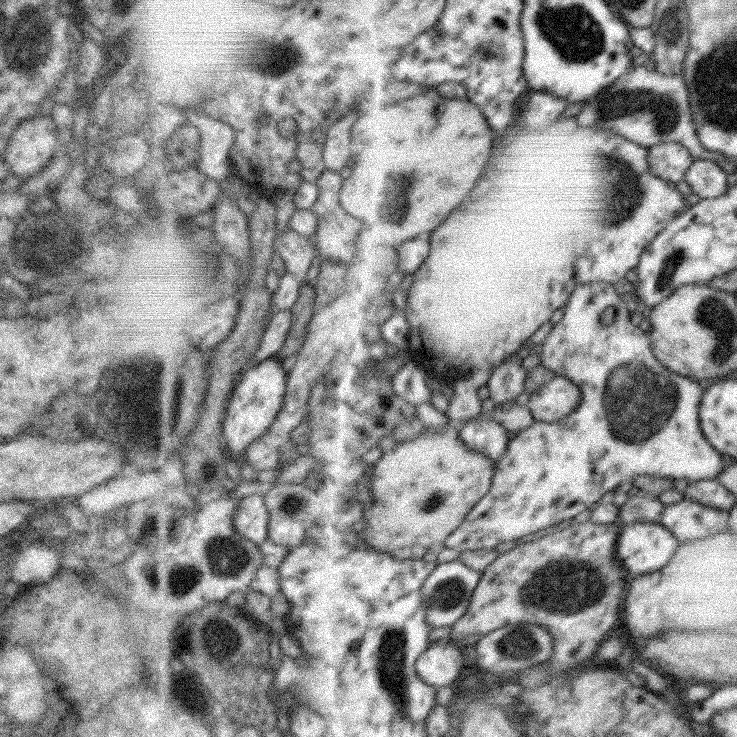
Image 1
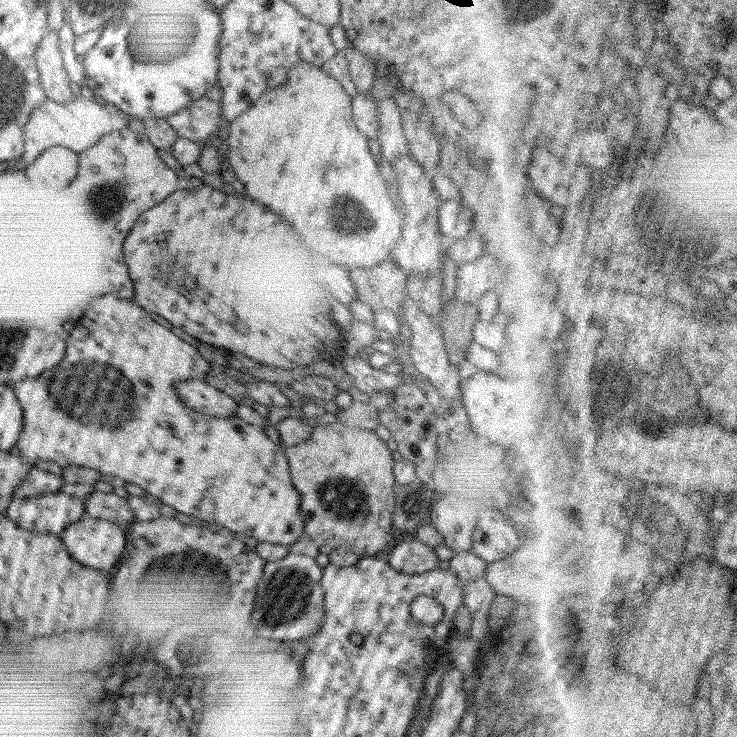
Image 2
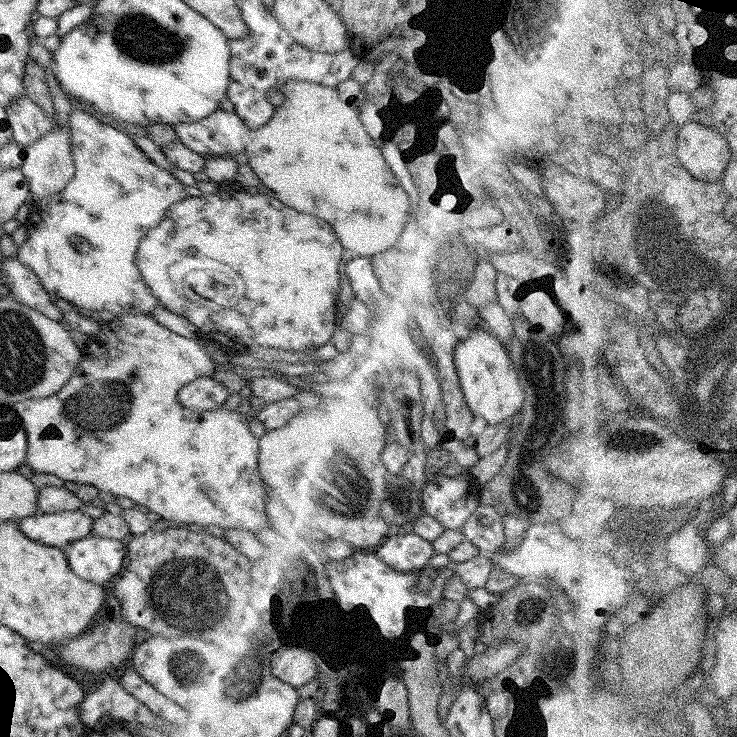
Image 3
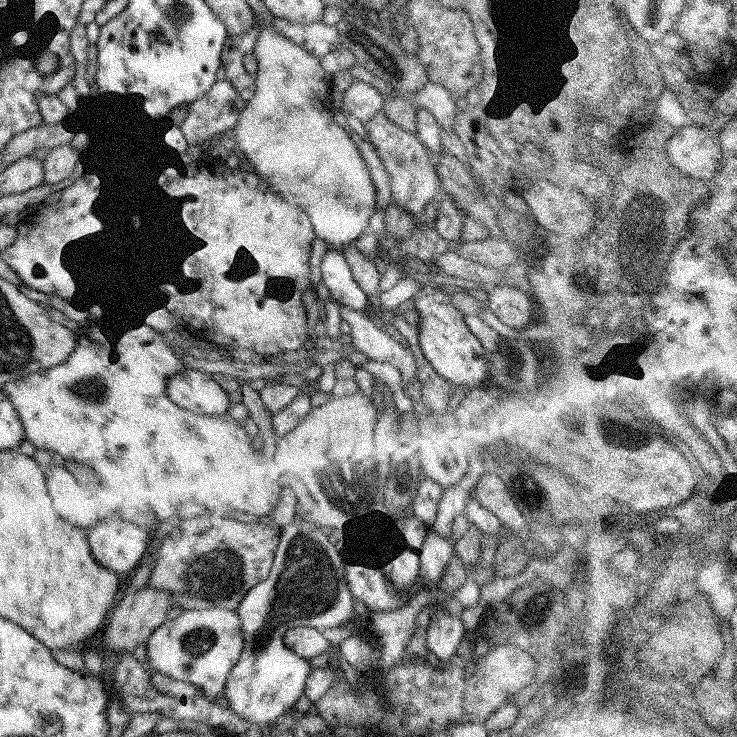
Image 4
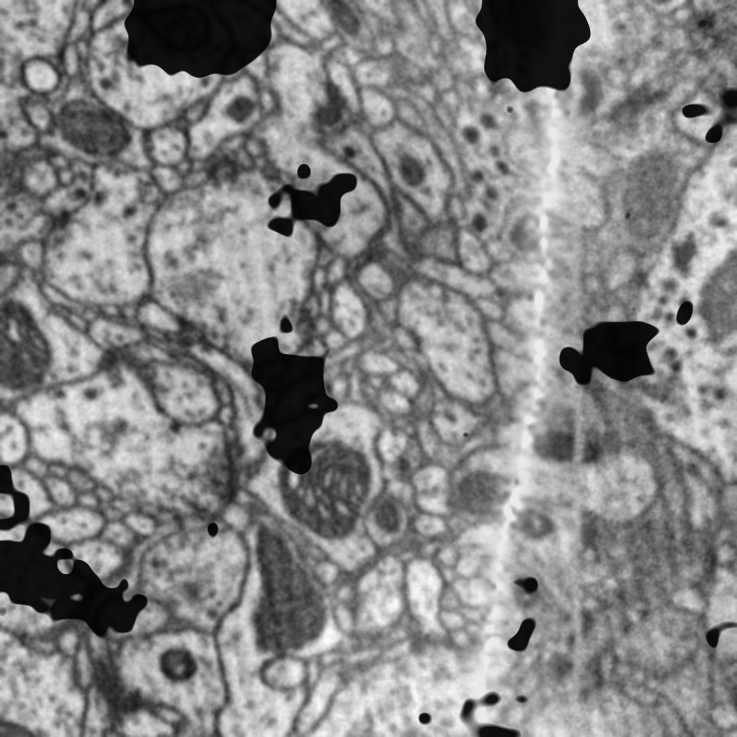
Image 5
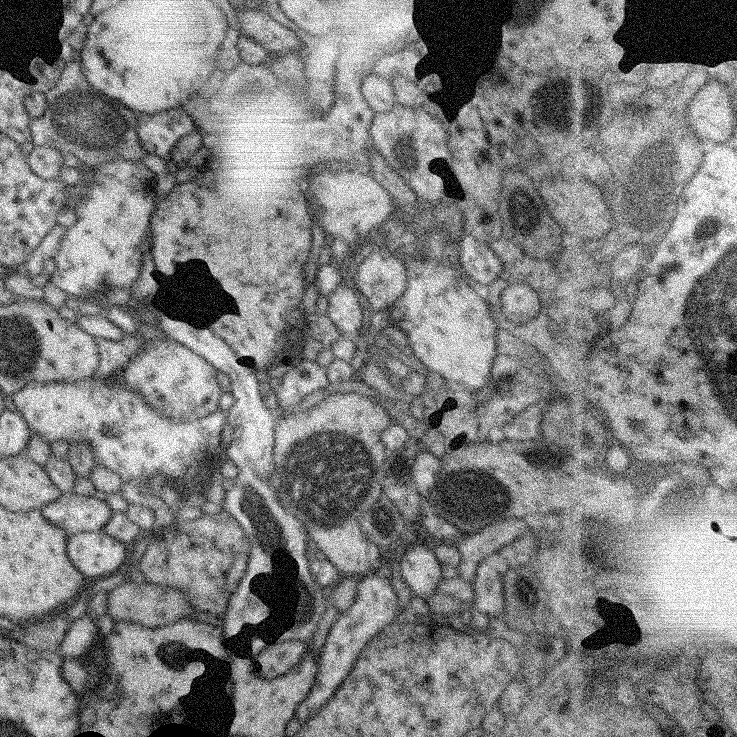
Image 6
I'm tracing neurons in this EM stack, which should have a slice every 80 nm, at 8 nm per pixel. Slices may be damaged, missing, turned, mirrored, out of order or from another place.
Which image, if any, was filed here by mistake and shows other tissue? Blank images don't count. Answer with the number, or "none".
none

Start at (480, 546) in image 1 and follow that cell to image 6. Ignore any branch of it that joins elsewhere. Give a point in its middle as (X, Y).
(125, 435)

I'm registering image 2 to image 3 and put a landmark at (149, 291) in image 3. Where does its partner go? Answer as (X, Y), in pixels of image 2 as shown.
(133, 284)

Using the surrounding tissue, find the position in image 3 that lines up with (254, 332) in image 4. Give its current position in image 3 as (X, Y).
(270, 336)

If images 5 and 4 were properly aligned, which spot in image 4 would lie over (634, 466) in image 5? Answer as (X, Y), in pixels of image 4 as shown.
(657, 461)

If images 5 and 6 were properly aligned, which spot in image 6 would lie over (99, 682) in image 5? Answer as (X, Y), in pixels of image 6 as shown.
(100, 674)

